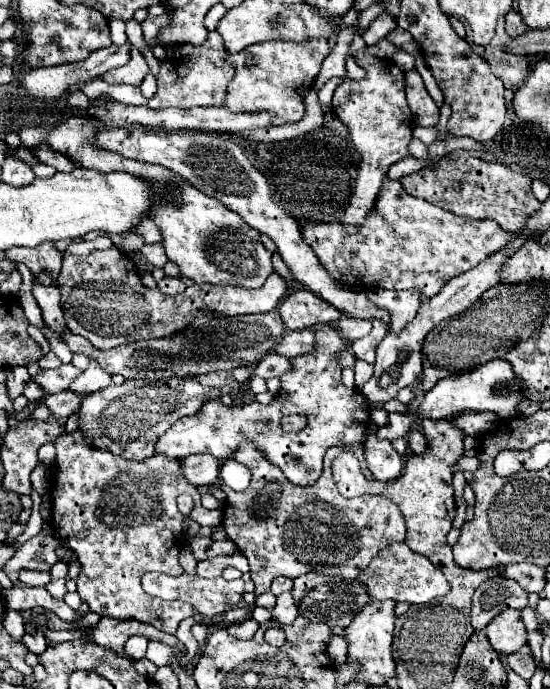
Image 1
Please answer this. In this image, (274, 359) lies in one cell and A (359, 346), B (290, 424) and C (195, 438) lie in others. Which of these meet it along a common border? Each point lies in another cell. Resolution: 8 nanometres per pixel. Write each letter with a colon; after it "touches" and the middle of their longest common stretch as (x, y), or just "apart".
A: apart
B: apart
C: touches (286, 370)

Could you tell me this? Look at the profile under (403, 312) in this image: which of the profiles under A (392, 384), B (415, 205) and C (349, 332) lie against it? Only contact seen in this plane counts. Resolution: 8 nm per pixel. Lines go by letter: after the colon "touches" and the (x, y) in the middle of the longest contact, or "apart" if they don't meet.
A: touches (407, 323)
B: touches (399, 290)
C: apart

